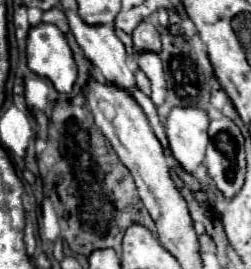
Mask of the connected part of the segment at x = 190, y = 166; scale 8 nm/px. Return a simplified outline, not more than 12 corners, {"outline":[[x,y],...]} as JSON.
{"outline":[[174,107],[166,119],[172,155],[188,173],[204,161],[210,117]]}

